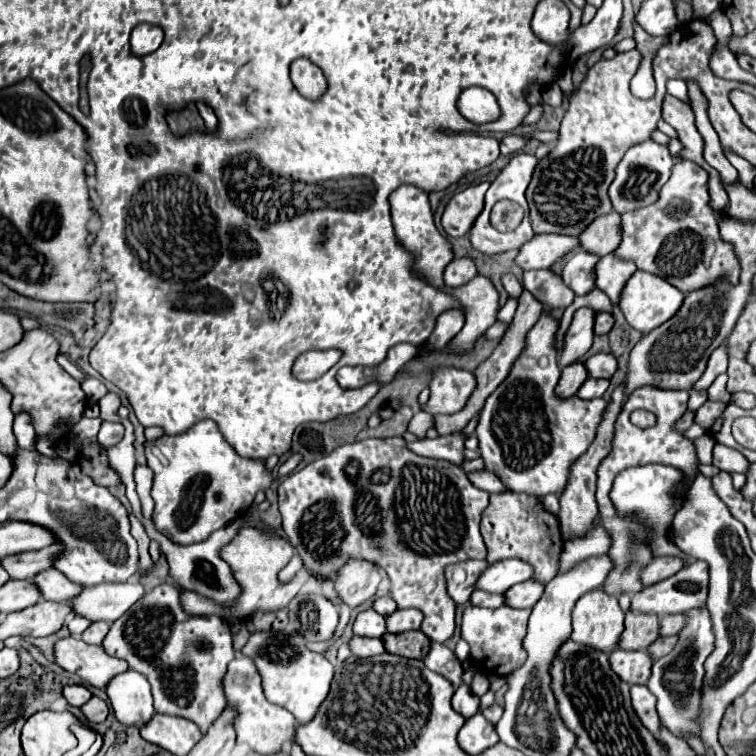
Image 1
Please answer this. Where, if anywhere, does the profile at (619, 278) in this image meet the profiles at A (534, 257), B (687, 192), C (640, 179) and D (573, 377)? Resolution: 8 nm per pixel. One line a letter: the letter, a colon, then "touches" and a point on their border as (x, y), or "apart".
A: apart
B: touches (627, 259)
C: apart
D: apart

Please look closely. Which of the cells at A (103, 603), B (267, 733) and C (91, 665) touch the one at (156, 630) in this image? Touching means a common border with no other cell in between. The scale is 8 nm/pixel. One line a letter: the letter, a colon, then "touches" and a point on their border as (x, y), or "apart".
A: touches (129, 608)
B: touches (222, 682)
C: touches (115, 656)

